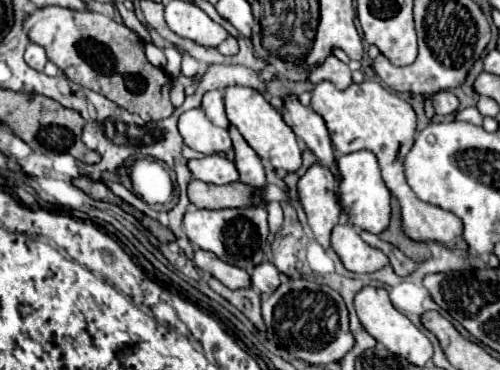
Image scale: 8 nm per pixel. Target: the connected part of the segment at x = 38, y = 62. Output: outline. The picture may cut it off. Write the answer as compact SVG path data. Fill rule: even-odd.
M30 43L30 45L28 45L24 59L26 59L26 63L28 63L32 69L36 69L36 71L44 71L44 65L48 63L48 57L46 57L46 53L44 53L44 47L40 47L40 45L36 45L36 43Z

